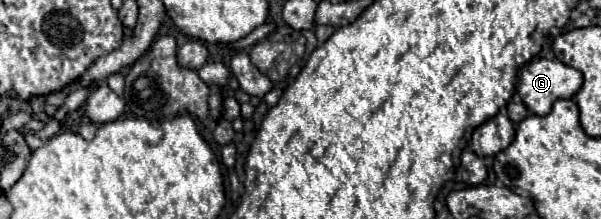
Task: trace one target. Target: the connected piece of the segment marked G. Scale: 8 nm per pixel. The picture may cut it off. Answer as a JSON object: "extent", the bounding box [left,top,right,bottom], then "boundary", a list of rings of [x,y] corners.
{"extent":[518,58,582,116],"boundary":[[[536,58],[520,68],[518,94],[528,110],[546,116],[560,98],[572,98],[582,86],[580,70],[558,60]]]}

